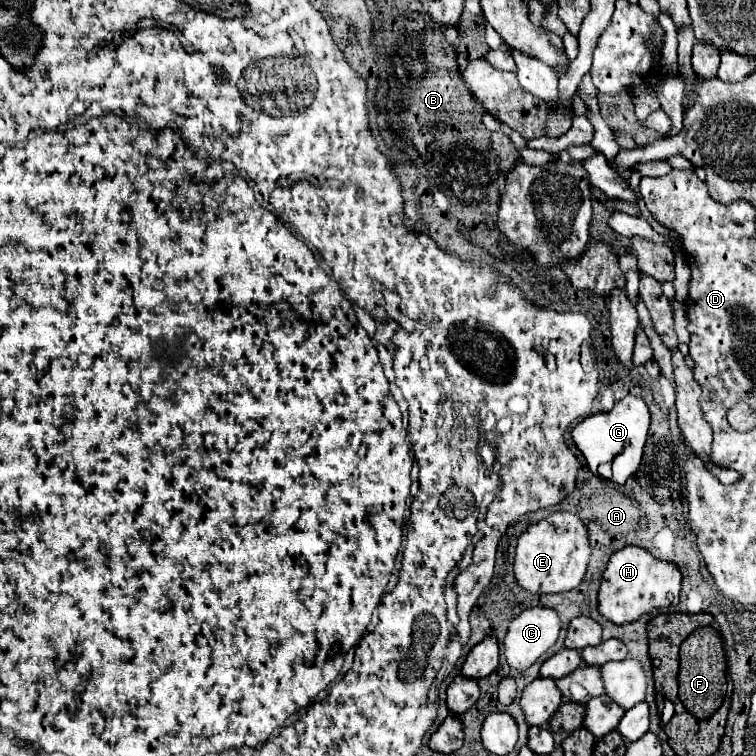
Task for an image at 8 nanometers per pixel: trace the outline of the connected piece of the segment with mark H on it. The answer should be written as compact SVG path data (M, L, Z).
M626 546L614 552L602 574L598 590L598 612L614 624L628 624L654 608L668 608L678 604L682 574L676 564L656 560L650 552L638 546Z

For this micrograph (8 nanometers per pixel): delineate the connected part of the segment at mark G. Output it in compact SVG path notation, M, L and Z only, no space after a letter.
M626 396L626 398L618 400L610 412L602 412L602 414L584 418L578 426L572 428L570 438L576 444L576 448L582 452L582 456L586 458L586 464L592 474L596 474L596 468L600 464L612 462L612 470L614 470L612 482L624 484L628 480L626 476L632 476L640 466L648 426L650 426L650 412L648 412L644 400L638 396Z

